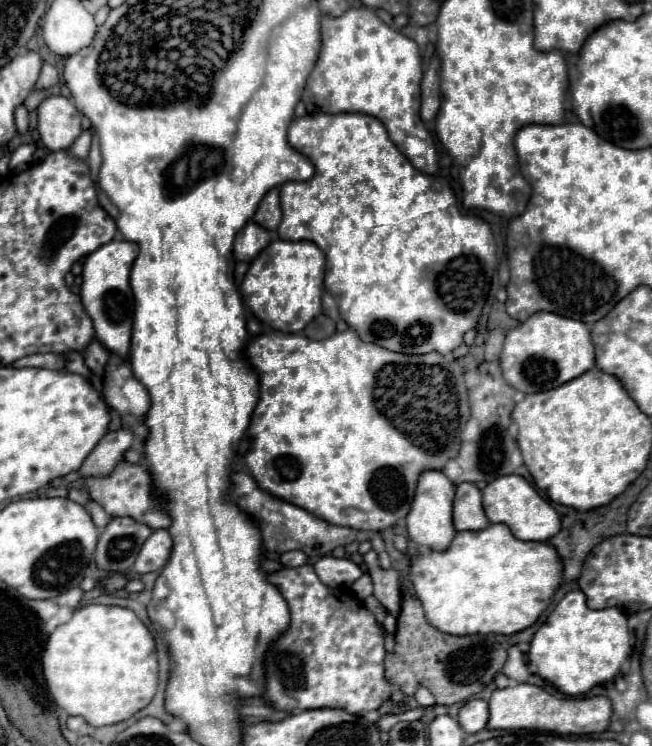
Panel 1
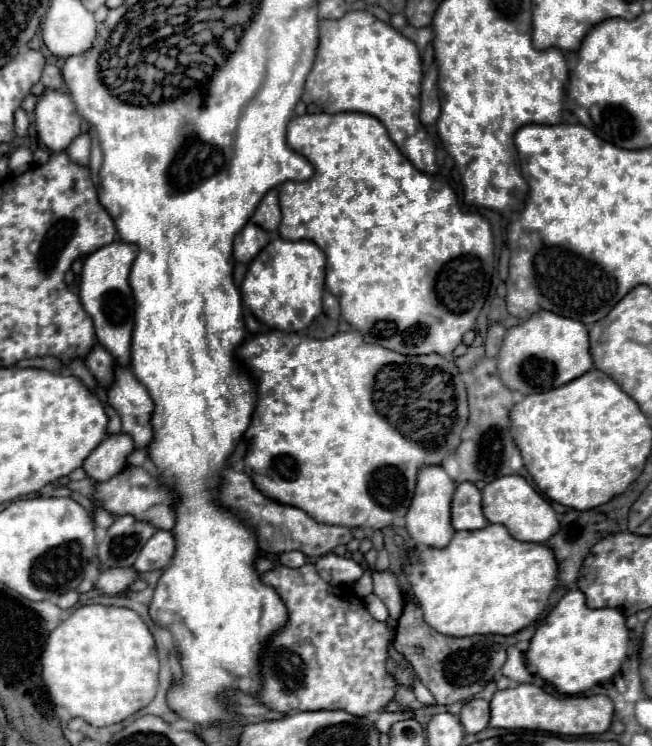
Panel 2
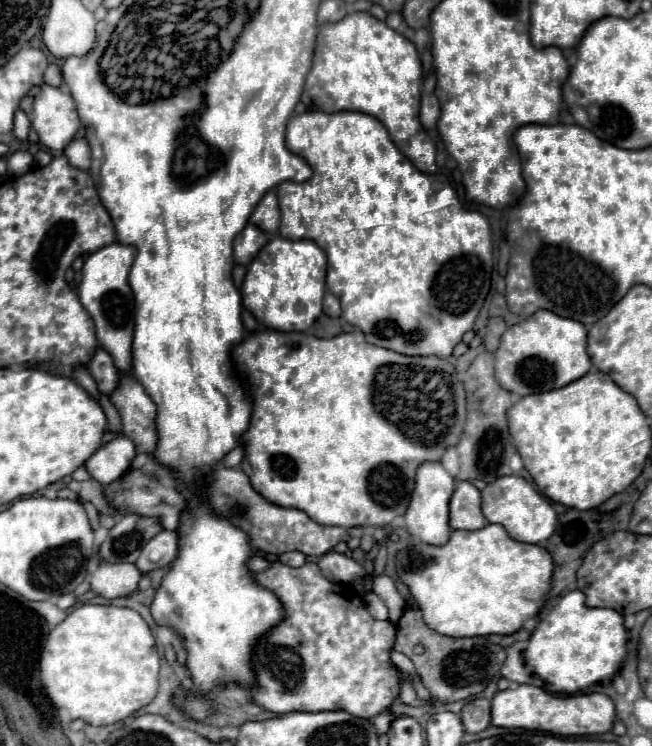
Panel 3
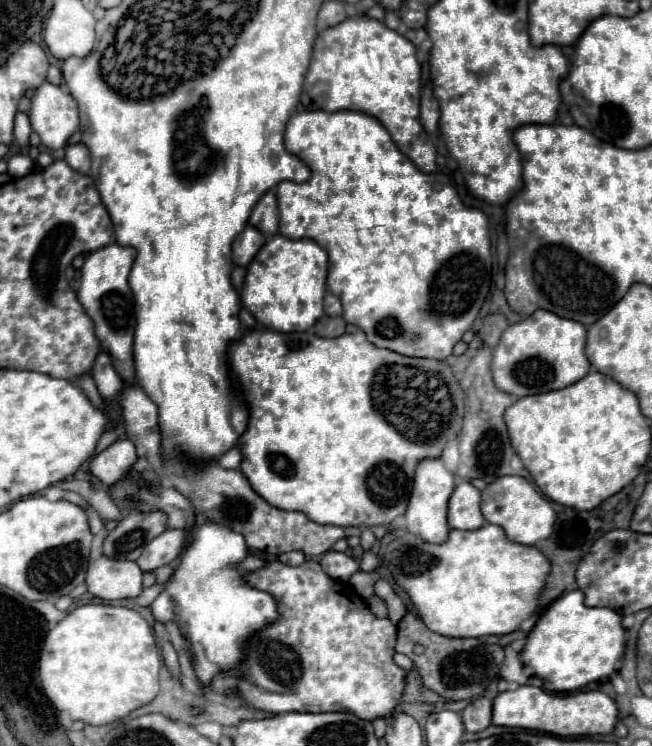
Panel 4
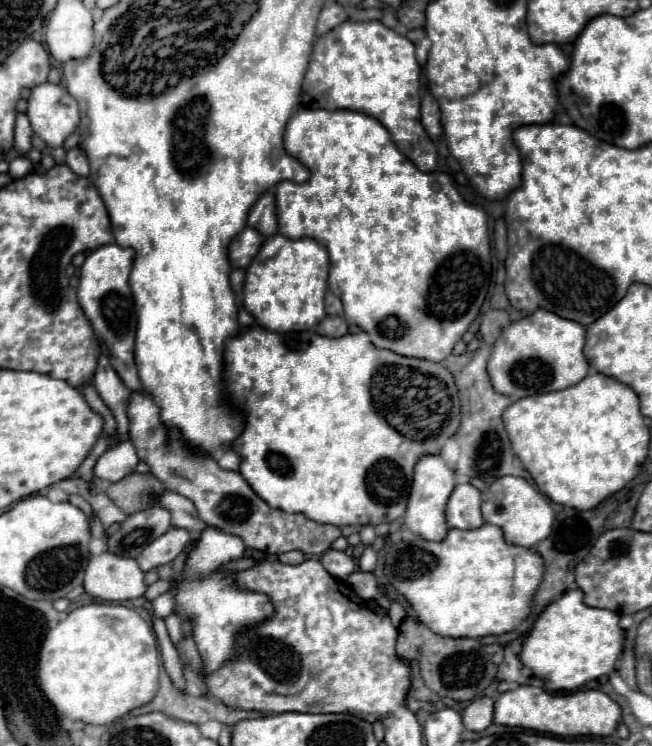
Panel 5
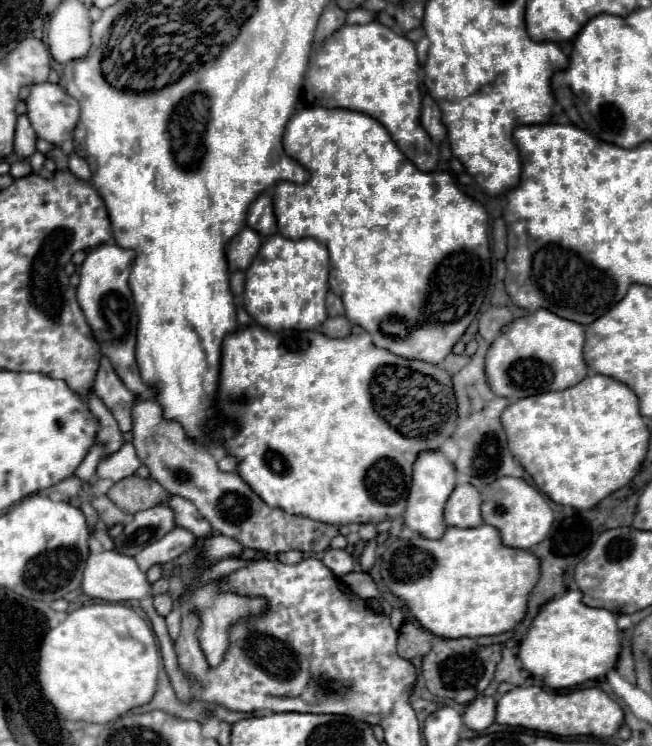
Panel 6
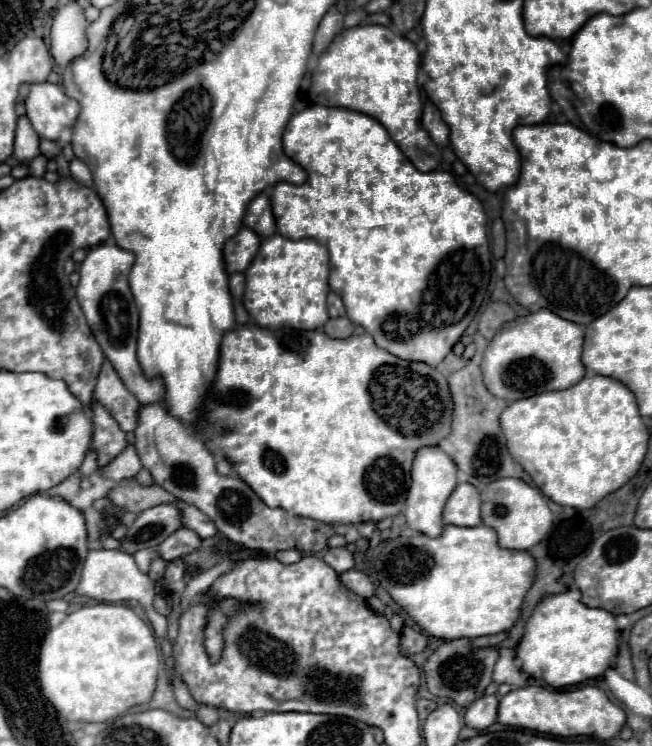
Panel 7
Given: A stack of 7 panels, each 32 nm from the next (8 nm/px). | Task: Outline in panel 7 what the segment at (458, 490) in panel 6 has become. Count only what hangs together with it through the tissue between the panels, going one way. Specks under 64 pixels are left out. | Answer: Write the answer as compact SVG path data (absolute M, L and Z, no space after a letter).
M458 484L444 506L444 524L480 526L480 492L472 484Z

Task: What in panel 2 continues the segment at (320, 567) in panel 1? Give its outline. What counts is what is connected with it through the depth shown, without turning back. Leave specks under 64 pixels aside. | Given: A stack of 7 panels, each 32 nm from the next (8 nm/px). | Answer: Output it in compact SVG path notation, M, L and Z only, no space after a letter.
M334 552L322 556L316 562L316 568L318 568L320 576L334 586L352 584L364 574L364 568L358 562L354 562L352 558L346 558L346 556L338 556Z

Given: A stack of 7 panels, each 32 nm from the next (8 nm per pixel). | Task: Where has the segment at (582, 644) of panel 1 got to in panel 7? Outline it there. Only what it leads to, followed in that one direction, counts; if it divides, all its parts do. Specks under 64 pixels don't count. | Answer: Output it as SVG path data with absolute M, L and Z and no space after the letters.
M578 590L544 596L530 614L524 636L516 648L522 670L544 680L548 686L564 688L602 676L618 648L618 628L614 616L600 608L588 608L580 602Z

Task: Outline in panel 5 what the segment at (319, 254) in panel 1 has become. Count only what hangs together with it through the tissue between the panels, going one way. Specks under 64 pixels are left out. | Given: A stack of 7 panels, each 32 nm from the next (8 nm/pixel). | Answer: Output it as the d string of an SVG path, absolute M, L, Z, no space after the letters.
M280 234L270 236L246 270L244 306L262 328L272 332L312 330L326 316L324 294L328 282L328 252L312 238L290 240Z

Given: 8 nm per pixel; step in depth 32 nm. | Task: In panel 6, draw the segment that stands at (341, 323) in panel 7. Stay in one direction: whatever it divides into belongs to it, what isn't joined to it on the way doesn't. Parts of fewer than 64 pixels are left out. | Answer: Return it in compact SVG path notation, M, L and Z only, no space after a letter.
M336 316L336 318L328 318L320 326L320 332L330 338L346 338L352 332L352 324L348 322L346 316Z

